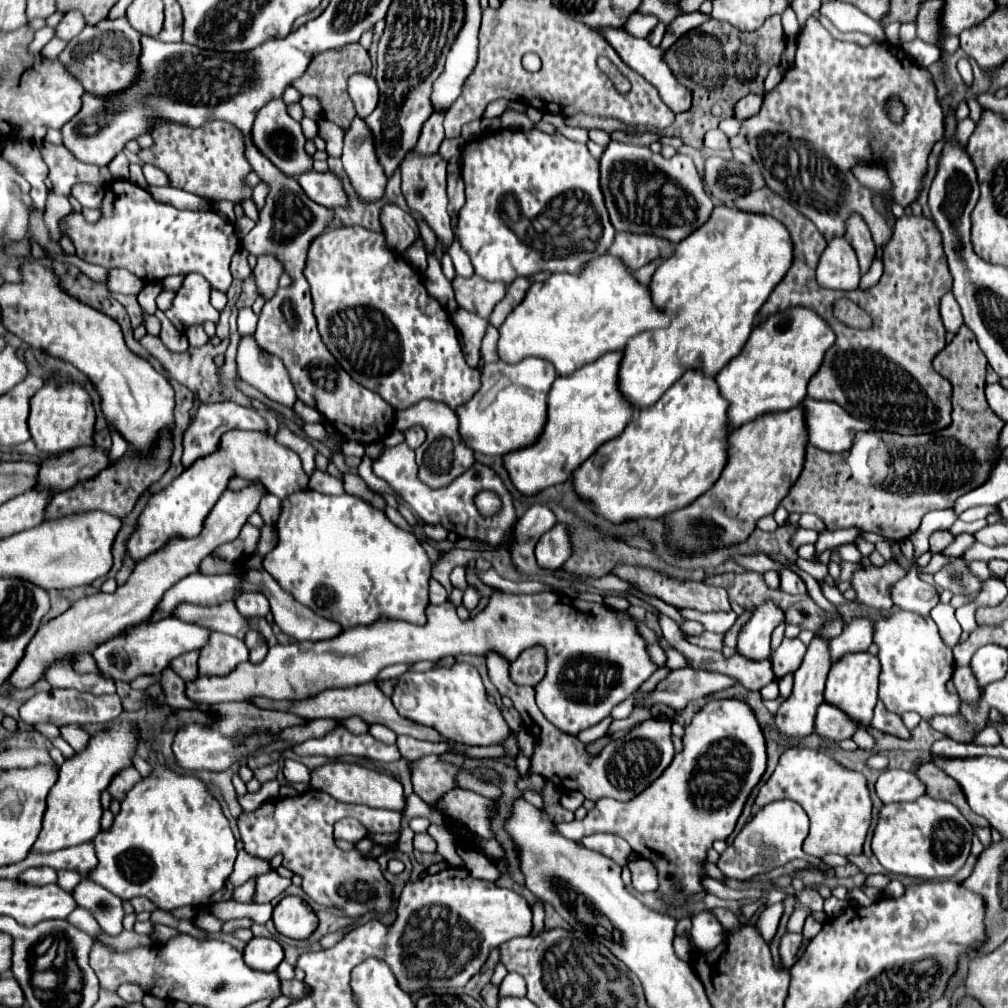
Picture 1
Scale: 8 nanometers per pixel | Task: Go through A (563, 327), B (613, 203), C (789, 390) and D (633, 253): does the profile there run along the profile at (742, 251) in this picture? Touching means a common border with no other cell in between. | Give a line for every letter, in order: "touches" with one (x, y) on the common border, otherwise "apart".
A: touches (652, 329)
B: touches (698, 228)
C: touches (738, 353)
D: touches (670, 255)

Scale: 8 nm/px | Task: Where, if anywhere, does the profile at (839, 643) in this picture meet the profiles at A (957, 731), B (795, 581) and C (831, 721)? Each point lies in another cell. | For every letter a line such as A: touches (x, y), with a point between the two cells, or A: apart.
A: apart
B: apart
C: apart

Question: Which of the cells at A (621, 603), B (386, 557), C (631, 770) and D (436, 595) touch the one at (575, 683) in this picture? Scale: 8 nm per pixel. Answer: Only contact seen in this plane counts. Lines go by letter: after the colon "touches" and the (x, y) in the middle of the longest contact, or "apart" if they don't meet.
A: touches (614, 608)
B: touches (393, 619)
C: touches (548, 719)
D: touches (438, 603)

